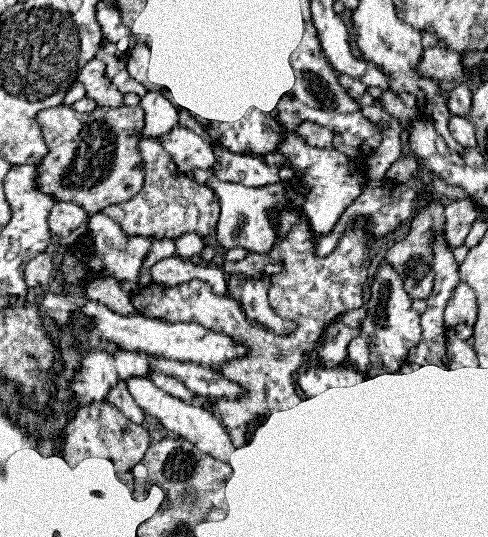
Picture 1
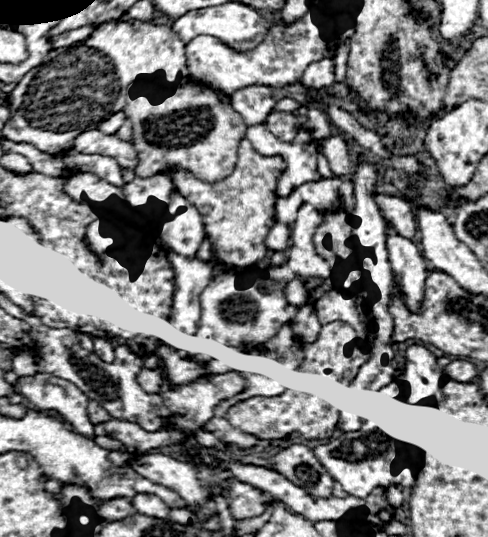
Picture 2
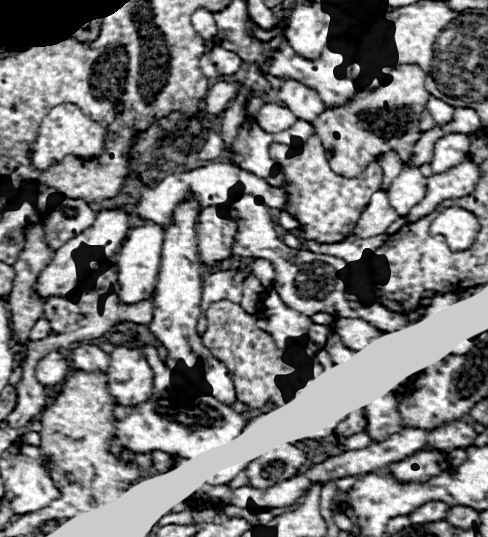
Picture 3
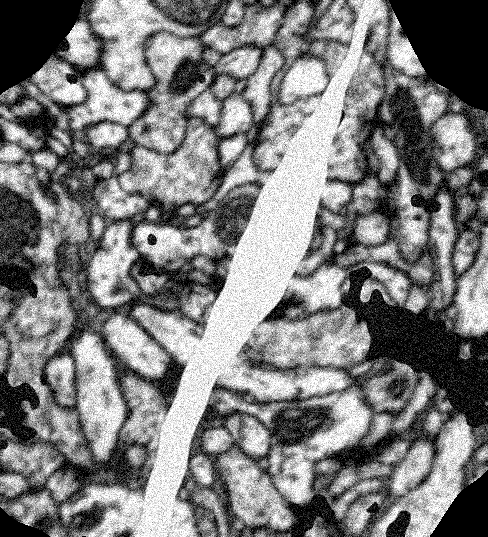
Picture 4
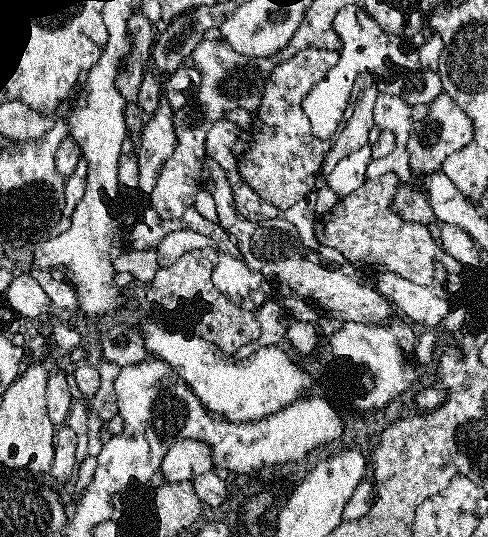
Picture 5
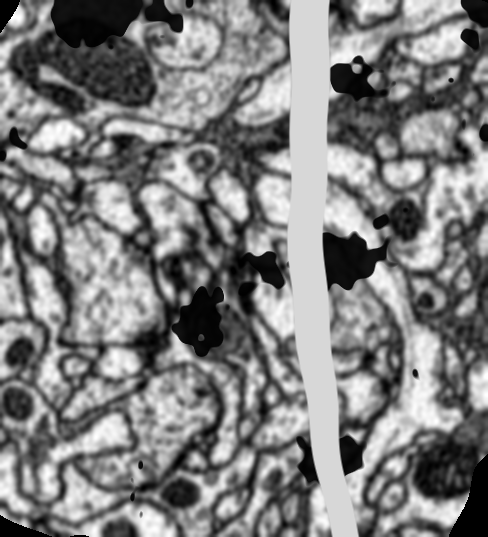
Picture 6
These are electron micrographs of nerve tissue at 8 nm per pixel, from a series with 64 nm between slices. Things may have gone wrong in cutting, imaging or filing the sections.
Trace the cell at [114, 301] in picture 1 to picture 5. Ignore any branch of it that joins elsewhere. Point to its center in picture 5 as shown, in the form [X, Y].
[426, 345]

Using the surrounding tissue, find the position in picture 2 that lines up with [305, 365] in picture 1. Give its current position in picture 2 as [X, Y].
[395, 348]

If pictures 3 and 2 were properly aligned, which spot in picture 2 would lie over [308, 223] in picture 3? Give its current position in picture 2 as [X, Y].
[253, 240]

